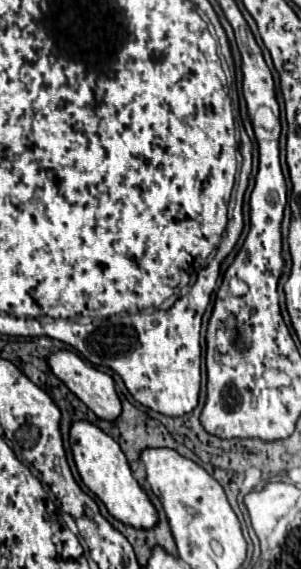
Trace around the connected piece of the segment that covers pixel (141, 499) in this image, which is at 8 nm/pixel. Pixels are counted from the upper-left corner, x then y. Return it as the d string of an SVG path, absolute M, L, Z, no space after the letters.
M75 422L71 428L71 438L75 444L71 444L73 450L73 458L77 464L77 470L83 478L83 484L105 504L105 508L109 510L109 514L133 528L143 528L143 530L151 530L159 524L159 514L153 506L153 502L149 500L149 496L145 494L145 490L137 484L137 480L133 478L133 472L129 468L129 462L121 450L121 446L107 436L101 428L89 424L89 422Z

